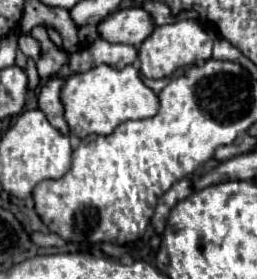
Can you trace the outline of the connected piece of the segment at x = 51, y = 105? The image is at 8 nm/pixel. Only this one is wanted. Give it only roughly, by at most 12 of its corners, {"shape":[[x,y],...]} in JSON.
{"shape":[[50,78],[38,94],[38,108],[52,126],[68,134],[60,100],[62,78]]}

